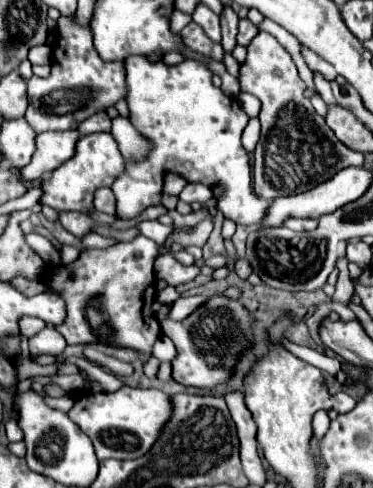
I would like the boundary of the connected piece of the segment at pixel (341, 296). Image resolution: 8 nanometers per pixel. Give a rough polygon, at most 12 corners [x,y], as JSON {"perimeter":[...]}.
{"perimeter":[[347,259],[337,261],[333,301],[349,305],[353,289]]}

